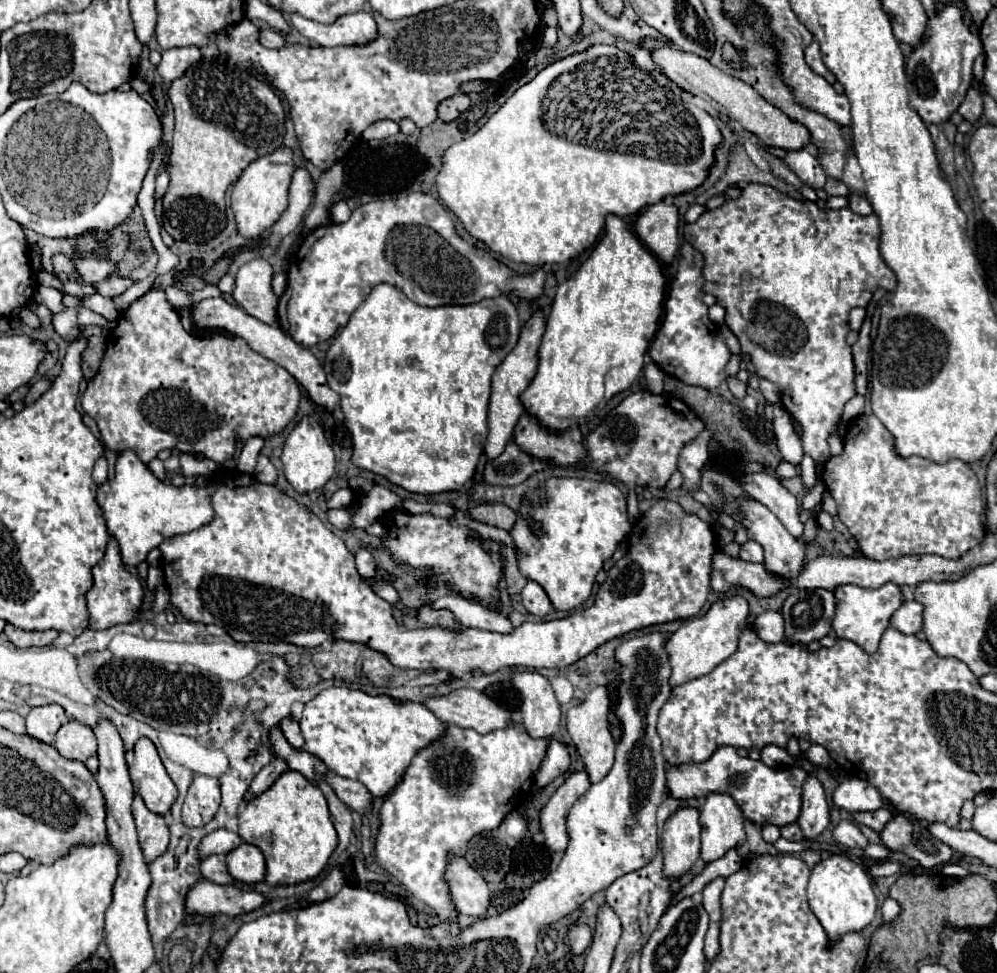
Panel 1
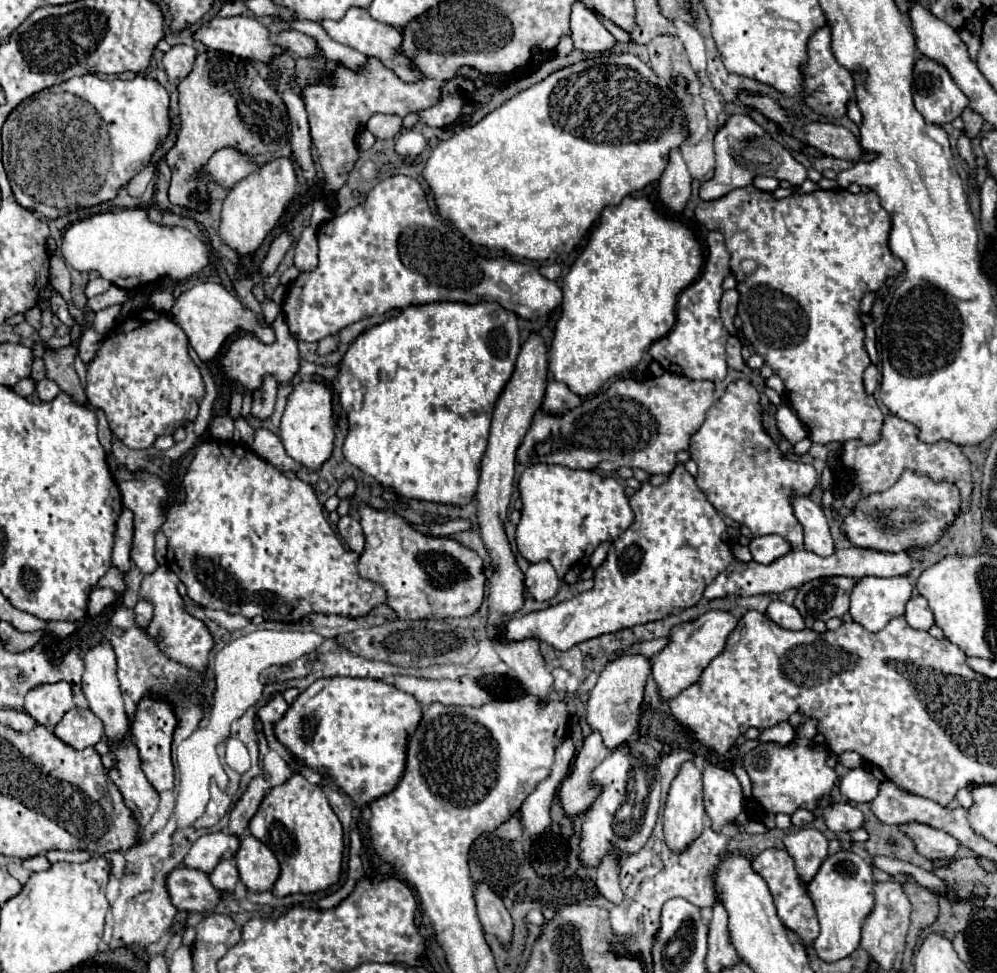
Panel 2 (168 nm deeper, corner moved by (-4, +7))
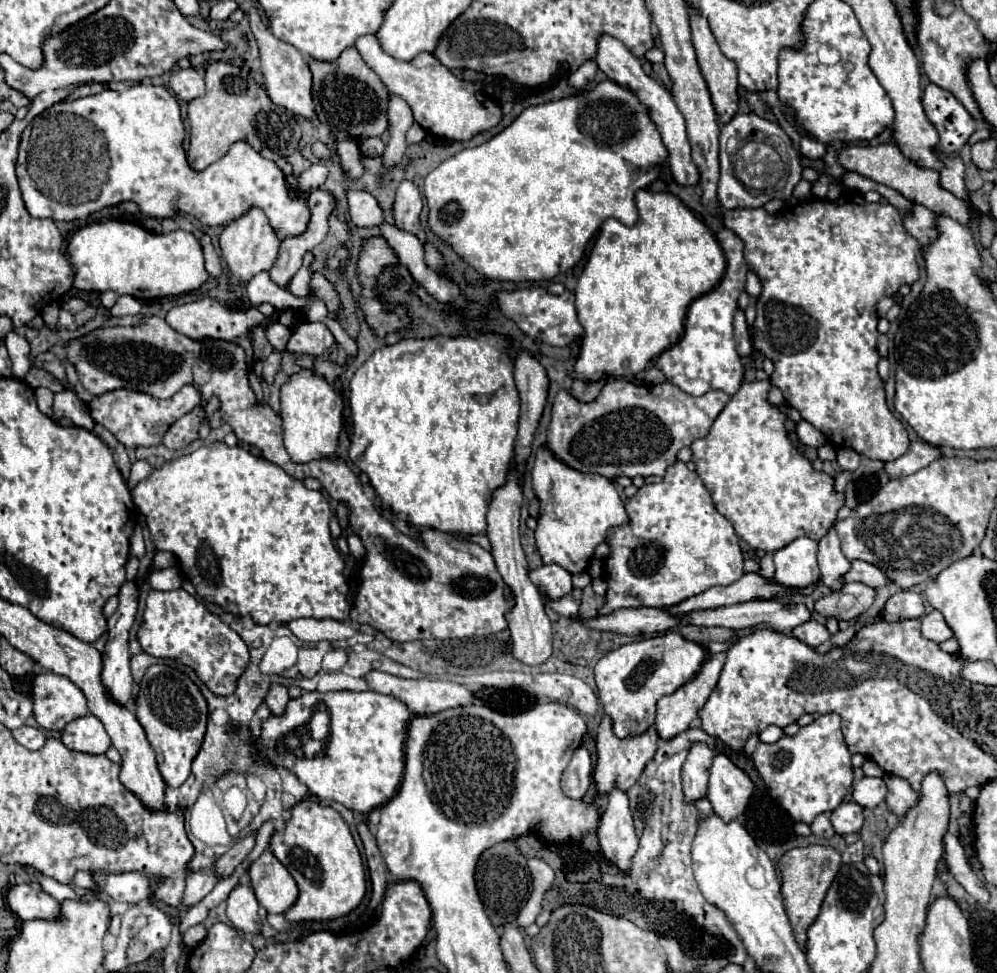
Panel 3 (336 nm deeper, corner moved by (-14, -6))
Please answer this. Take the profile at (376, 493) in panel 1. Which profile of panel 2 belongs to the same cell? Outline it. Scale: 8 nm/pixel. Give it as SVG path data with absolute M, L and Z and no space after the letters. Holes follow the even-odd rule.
M342 516L338 522L338 532L344 538L344 542L354 550L356 554L364 552L364 534L360 528L360 522L356 522L352 516Z

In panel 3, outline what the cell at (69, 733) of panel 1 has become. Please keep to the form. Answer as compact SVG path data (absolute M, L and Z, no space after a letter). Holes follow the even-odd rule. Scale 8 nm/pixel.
M88 713L84 717L70 721L62 729L62 743L72 751L100 755L100 753L108 751L110 737L108 737L102 721L98 717L94 717L92 713Z

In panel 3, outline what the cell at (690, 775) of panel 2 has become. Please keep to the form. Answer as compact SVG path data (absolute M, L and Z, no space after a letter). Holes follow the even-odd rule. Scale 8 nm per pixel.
M692 743L688 757L682 767L682 785L684 795L690 803L704 797L708 791L708 771L712 765L714 751L706 743Z

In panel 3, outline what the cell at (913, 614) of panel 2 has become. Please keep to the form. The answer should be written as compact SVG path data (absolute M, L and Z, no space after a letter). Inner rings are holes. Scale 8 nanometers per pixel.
M932 611L926 617L922 617L922 633L924 637L928 637L930 641L942 643L946 639L952 639L954 633L948 627L948 623L944 621L944 615L940 611Z

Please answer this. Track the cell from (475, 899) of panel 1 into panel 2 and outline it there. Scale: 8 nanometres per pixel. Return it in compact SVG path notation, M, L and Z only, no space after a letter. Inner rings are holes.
M478 882L474 886L474 900L482 928L490 934L496 934L508 946L512 938L512 918L504 908L504 902L486 882Z

